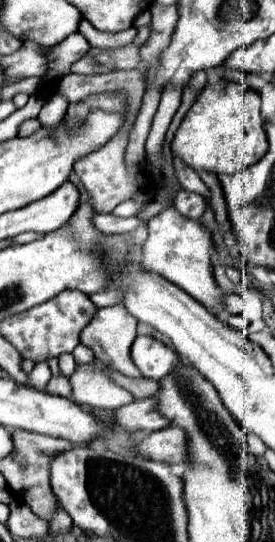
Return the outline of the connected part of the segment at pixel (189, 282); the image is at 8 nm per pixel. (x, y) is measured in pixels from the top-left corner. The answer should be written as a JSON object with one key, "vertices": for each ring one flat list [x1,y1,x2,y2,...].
{"vertices":[[173,206,165,208,159,216,151,218,147,226,149,226,149,238,143,248,143,268,165,276,181,290,185,290,189,296,199,300,209,312,221,316,223,314,221,292,217,290,211,270,213,240,205,232,205,228,199,222,181,216]]}

